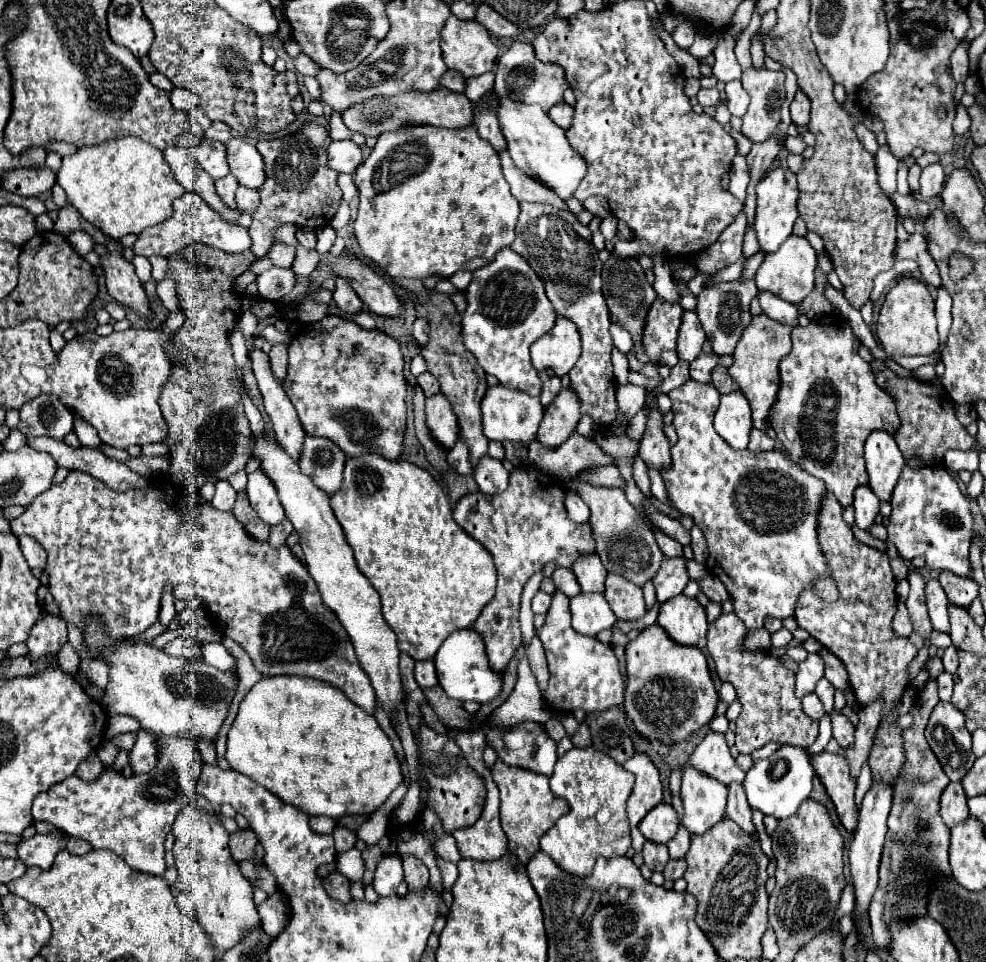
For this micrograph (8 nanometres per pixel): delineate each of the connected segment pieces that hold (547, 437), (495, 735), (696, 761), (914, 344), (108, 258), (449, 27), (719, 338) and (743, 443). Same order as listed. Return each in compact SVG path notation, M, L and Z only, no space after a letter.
M563 386L561 392L553 398L549 408L545 410L545 416L541 420L541 426L537 432L541 444L549 448L563 444L573 434L579 418L581 418L579 400L575 400L571 386Z
M523 722L513 730L507 730L505 736L487 726L487 742L507 766L519 766L551 776L557 764L557 744L537 722Z
M709 730L703 742L695 748L689 760L697 770L717 778L723 784L729 784L733 780L743 780L745 772L737 768L733 756L729 754L729 746L725 740L725 734Z
M911 276L897 282L881 306L881 314L875 322L875 334L889 356L921 356L935 352L939 346L939 334L935 320L935 300L929 294L927 284Z
M107 236L105 250L107 252L101 256L101 268L107 278L109 294L117 302L139 312L141 316L149 316L151 310L149 310L149 302L145 296L143 284L137 278L133 264L129 260L125 260L125 256L123 256L123 244L119 240Z
M451 16L441 32L441 50L443 62L465 78L493 70L499 52L485 26L477 20L459 20L457 16Z
M731 280L731 282L719 282L719 284L711 284L711 288L701 290L701 294L697 296L697 314L699 320L703 324L703 330L707 334L707 338L711 340L713 352L717 356L725 356L725 354L733 354L735 344L741 338L741 332L745 330L745 326L751 322L751 314L749 314L749 304L751 300L757 296L757 288L755 288L755 280Z
M741 392L721 396L721 404L715 412L715 430L735 450L743 450L749 444L753 420L751 406Z

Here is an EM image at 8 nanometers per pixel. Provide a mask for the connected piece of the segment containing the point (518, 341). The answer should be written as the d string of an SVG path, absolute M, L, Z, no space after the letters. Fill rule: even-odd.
M503 248L495 254L491 264L473 272L473 280L465 290L467 310L463 314L463 338L467 350L475 354L479 366L493 374L503 386L539 396L541 380L531 364L529 346L547 334L555 324L555 308L547 300L543 282L533 268L511 248Z

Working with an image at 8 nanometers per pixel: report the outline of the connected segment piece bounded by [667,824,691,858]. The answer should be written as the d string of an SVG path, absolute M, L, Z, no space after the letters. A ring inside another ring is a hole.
M681 824L677 830L677 836L671 838L671 842L667 842L667 848L669 848L671 858L683 858L687 854L687 850L689 850L689 840L691 838L689 838L687 830Z

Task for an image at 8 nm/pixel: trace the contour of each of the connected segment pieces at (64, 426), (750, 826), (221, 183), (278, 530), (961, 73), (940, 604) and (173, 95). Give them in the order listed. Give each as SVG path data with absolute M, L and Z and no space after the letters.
M41 394L21 406L19 430L25 436L51 436L61 440L73 430L73 414L59 396Z
M729 784L729 800L727 800L727 818L739 824L745 832L753 832L755 824L751 822L751 806L747 804L747 796L743 796L743 784Z
M225 176L225 178L219 178L215 182L215 188L217 188L217 194L219 198L229 206L229 208L235 208L235 192L239 188L239 182L235 180L235 176Z
M285 518L281 524L277 524L277 526L271 526L271 536L269 536L269 542L271 542L271 546L273 548L277 548L277 546L281 546L285 540L287 540L287 536L293 532L293 524Z
M959 44L953 54L951 54L951 72L955 82L963 82L967 78L967 70L969 70L969 44Z
M935 578L927 580L925 596L927 596L927 608L929 608L933 628L941 630L941 632L949 632L949 618L947 618L949 600L947 600L941 584Z
M173 88L173 90L169 92L169 98L171 98L171 104L173 104L177 110L189 112L189 110L193 110L193 108L197 106L197 98L191 96L191 92L187 92L187 90L183 90L183 88Z

